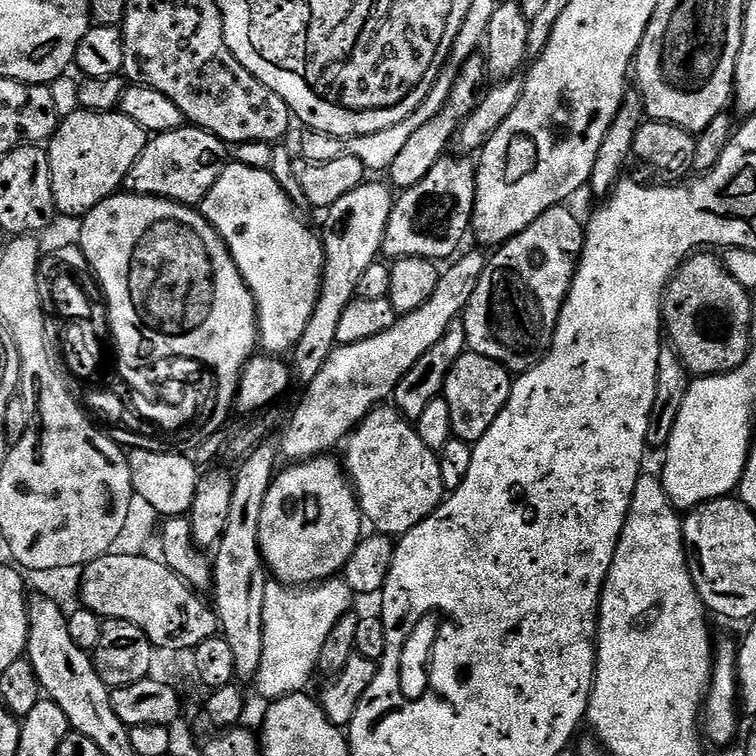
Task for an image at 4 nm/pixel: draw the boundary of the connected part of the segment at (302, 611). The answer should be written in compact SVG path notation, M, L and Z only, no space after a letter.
M333 578L317 582L311 586L285 586L279 582L265 583L262 594L262 666L254 687L264 702L281 700L284 696L295 696L303 693L304 688L318 672L318 654L322 654L322 642L330 635L330 630L345 616L353 611L354 593L342 578Z

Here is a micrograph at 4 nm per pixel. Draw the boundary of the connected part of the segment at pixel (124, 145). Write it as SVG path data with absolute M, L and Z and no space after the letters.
M77 110L63 117L52 139L46 144L57 213L61 217L83 218L87 212L94 210L94 206L98 206L98 202L108 196L115 196L134 162L138 162L149 139L149 133L138 126L138 122L130 122L130 118L118 110Z

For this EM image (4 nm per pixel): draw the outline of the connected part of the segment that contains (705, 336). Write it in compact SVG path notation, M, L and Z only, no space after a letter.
M693 254L680 265L675 276L668 282L662 297L662 328L675 348L680 361L688 367L693 377L717 376L732 372L744 364L748 352L754 346L752 340L752 300L749 289L738 286L726 270L723 259L716 256Z

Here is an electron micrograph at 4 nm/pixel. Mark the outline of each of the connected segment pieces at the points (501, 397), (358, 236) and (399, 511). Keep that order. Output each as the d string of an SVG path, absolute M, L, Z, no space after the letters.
M465 351L464 355L458 358L458 362L454 362L454 370L450 370L442 393L450 406L453 437L471 445L480 440L482 434L490 430L494 418L498 418L498 414L506 406L513 379L513 373L498 362L477 352Z
M368 180L350 190L349 194L344 194L334 206L327 209L324 232L322 231L325 258L319 301L306 330L293 348L290 360L299 383L312 381L337 347L338 321L345 307L355 299L355 290L362 274L377 261L383 251L385 230L394 204L395 197L387 183Z
M377 406L373 408L366 419L360 421L348 433L343 448L342 467L351 483L352 491L356 493L360 515L367 523L369 520L376 527L373 529L379 535L393 538L406 535L410 530L414 530L414 526L421 524L434 509L439 508L445 499L439 455L428 449L426 442L418 438L415 427L403 419L395 407Z

